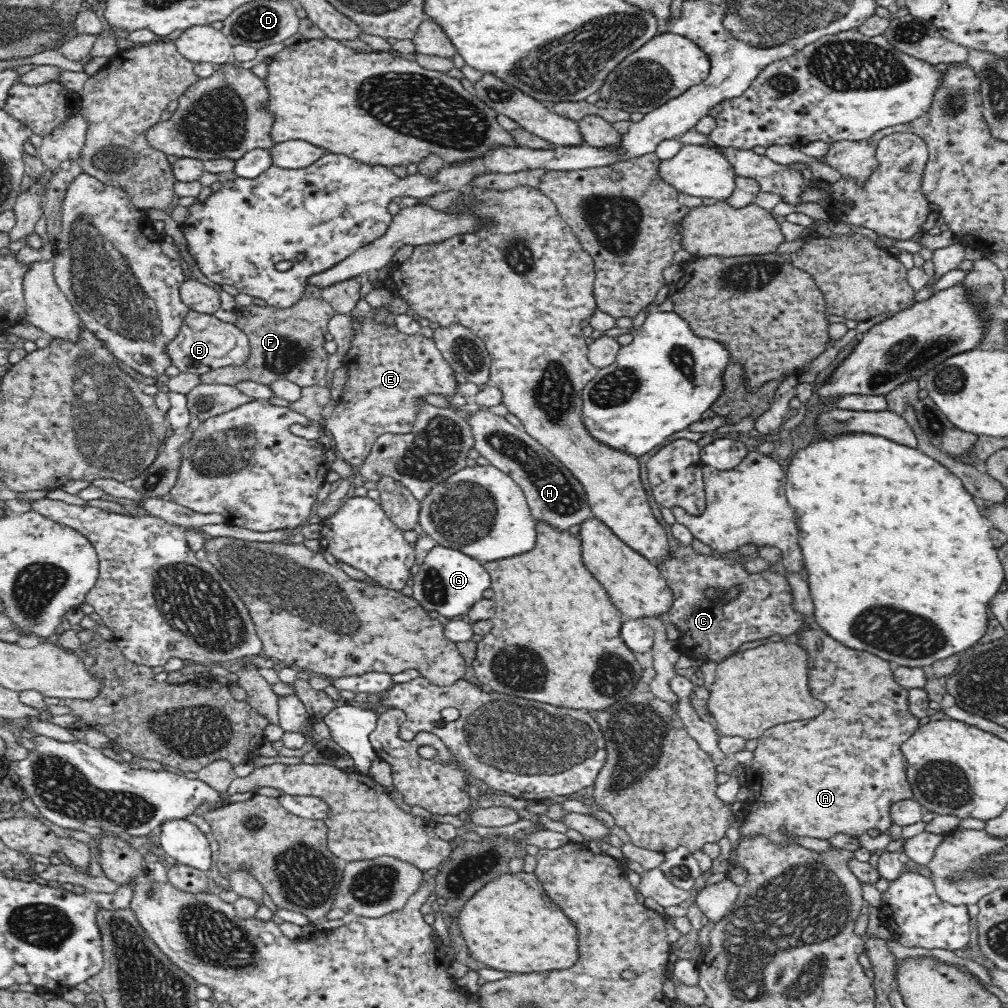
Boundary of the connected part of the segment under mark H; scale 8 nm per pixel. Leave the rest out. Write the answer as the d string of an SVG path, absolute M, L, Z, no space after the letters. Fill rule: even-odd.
M486 407L461 413L470 425L474 450L518 484L536 522L543 520L558 530L568 530L574 524L596 518L591 513L584 487L572 475L572 471L524 428L512 425L506 417L496 415Z

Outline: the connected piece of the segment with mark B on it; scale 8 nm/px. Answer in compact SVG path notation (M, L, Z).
M191 310L180 327L180 333L167 346L167 352L182 373L201 375L224 366L240 366L250 356L250 344L246 334L236 324L222 322L213 314Z

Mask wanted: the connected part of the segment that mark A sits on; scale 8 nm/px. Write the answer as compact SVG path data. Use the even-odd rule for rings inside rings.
M812 623L807 624L804 629L796 633L796 636L798 639L796 645L806 651L806 658L808 658L808 664L810 664L810 680L808 682L810 692L812 692L814 698L822 700L825 711L810 720L794 721L773 726L758 738L758 744L753 751L754 756L752 756L752 760L744 765L744 773L747 778L746 785L752 788L753 795L748 801L743 802L746 816L744 816L745 819L739 828L739 836L740 838L746 837L746 839L750 839L756 835L762 835L768 841L772 841L776 847L785 847L788 845L798 845L795 840L804 837L819 838L829 842L836 834L848 834L858 838L861 834L872 829L876 829L878 834L887 833L893 824L890 817L892 805L899 800L913 798L913 792L907 779L907 761L901 752L901 745L906 740L909 740L914 732L920 728L920 724L919 720L910 713L908 690L902 687L902 684L896 683L893 675L893 664L865 650L854 650L853 648L844 646L817 625L813 625ZM780 826L786 827L786 833L780 831Z

